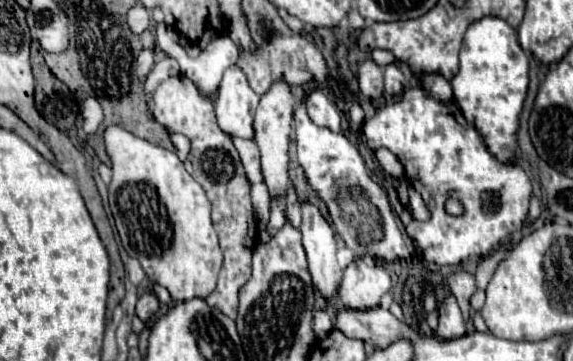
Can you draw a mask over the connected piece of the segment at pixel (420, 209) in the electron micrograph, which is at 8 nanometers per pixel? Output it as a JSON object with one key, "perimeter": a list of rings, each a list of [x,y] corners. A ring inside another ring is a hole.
{"perimeter":[[[409,189],[409,207],[411,207],[411,213],[417,221],[427,221],[431,217],[427,205],[423,203],[421,195],[415,191],[415,189]]]}

